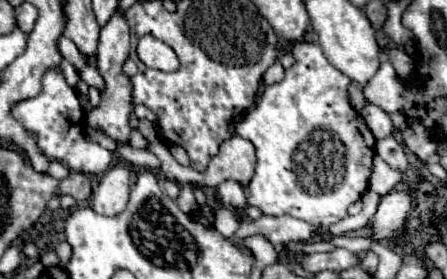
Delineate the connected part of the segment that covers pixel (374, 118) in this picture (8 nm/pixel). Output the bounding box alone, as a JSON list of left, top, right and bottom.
[360,105,394,141]

